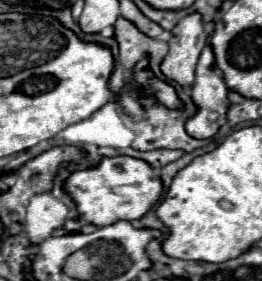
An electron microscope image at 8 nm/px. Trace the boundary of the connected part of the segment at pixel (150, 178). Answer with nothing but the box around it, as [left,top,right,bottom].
[62,155,162,227]

